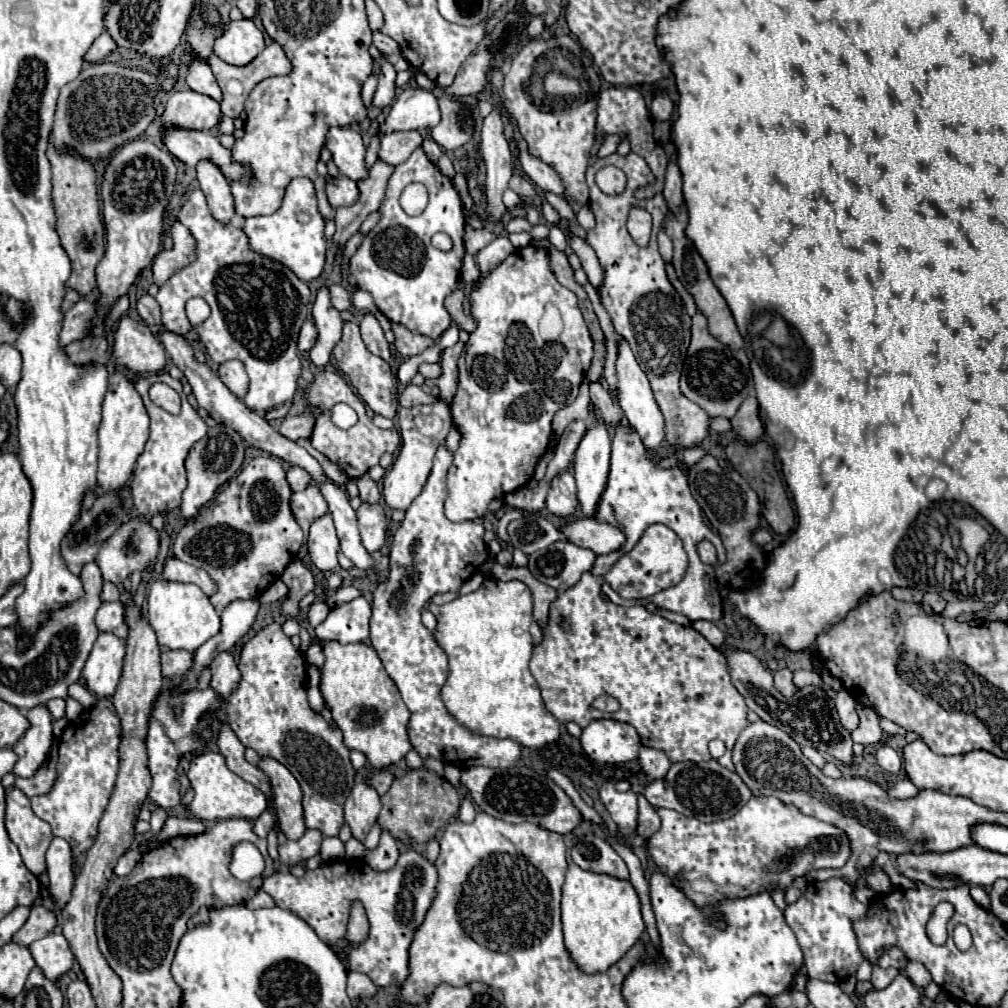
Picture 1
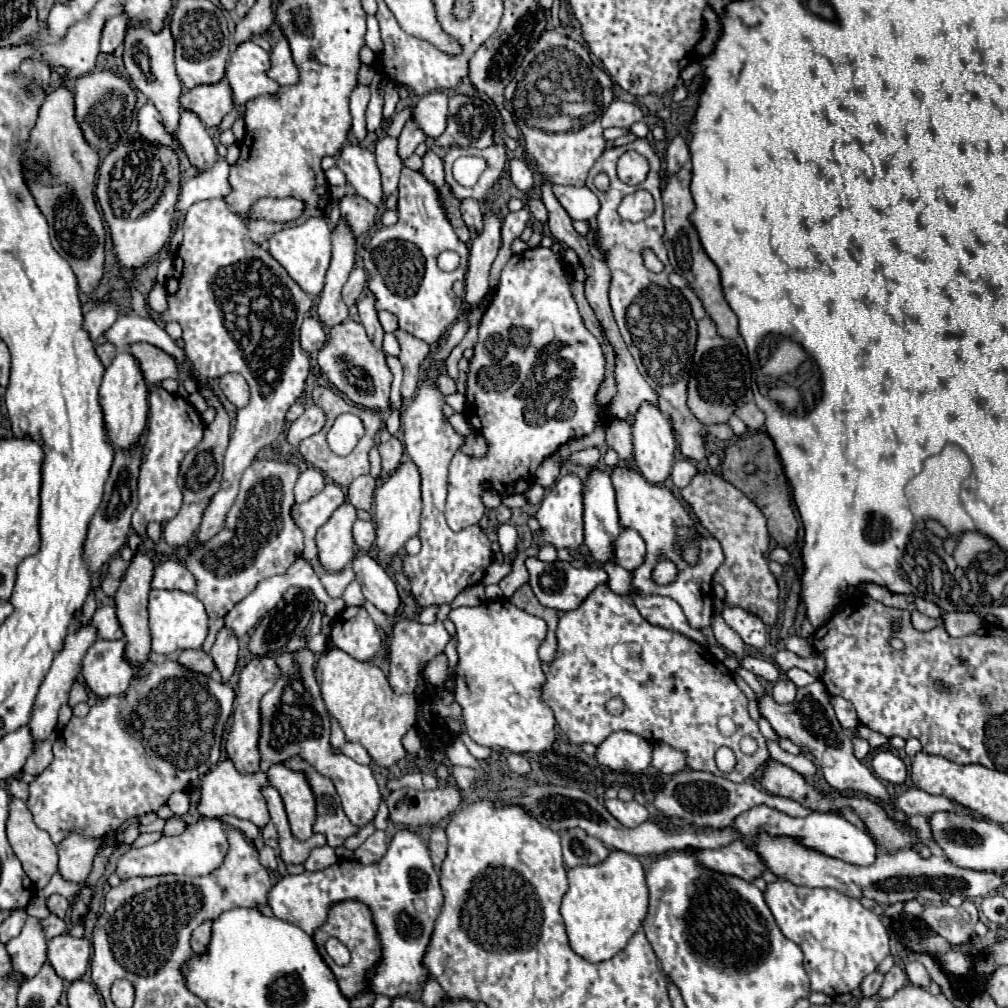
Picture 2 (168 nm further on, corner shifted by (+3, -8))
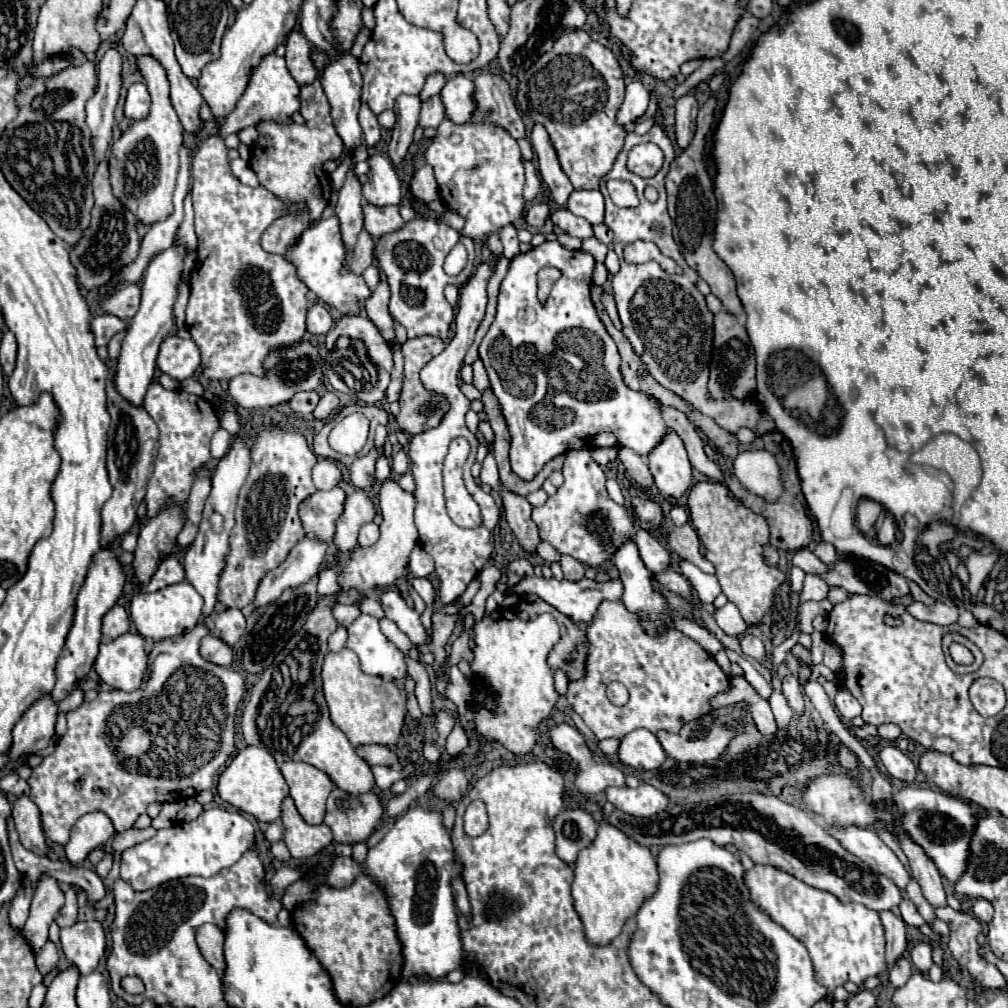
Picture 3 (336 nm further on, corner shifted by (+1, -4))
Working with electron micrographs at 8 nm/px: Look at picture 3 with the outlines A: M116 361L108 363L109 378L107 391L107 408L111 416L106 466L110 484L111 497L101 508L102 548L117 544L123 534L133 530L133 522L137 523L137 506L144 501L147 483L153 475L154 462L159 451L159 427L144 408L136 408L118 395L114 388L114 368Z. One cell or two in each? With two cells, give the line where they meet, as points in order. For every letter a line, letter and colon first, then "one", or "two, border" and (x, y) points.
A: one

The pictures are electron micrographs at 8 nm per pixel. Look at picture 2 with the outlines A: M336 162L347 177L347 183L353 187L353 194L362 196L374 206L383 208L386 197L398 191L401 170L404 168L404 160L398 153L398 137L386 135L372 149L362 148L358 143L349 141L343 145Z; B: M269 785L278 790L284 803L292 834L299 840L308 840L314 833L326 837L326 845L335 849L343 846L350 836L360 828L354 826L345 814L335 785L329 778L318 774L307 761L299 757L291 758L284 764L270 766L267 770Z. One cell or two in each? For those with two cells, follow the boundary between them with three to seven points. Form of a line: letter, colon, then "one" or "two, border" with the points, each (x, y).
A: two, border (372, 148), (380, 173), (385, 197)
B: two, border (284, 765), (300, 770), (311, 788), (315, 801), (313, 833)

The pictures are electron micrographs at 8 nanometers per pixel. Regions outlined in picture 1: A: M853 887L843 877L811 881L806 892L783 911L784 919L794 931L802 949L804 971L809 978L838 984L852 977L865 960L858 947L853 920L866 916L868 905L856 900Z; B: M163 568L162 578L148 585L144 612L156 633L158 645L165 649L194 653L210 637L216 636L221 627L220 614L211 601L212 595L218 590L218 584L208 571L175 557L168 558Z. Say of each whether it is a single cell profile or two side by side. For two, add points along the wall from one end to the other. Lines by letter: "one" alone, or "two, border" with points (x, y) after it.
A: one
B: two, border (162, 578), (195, 583), (210, 597)

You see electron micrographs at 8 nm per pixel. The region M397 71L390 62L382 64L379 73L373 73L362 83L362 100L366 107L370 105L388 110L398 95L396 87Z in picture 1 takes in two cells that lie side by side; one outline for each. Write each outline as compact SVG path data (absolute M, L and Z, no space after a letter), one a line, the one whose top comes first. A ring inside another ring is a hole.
M386 61L382 64L378 75L377 90L374 93L372 103L378 109L386 111L394 103L399 92L396 87L397 71L390 62Z
M373 73L364 81L364 83L362 83L362 100L366 107L370 107L370 105L373 104L372 99L377 90L378 78L379 75L377 73Z

